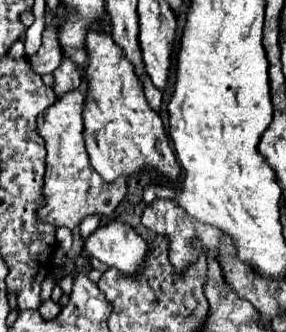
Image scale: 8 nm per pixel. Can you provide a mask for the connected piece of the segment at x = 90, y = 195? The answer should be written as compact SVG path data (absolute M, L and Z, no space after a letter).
M71 90L55 100L41 118L37 118L39 134L45 138L47 148L47 172L45 172L45 206L39 210L39 218L53 226L65 226L73 230L81 224L81 220L89 214L109 216L117 204L123 200L127 192L127 180L117 178L117 182L105 182L89 164L87 150L83 144L83 100L85 94L81 90Z

